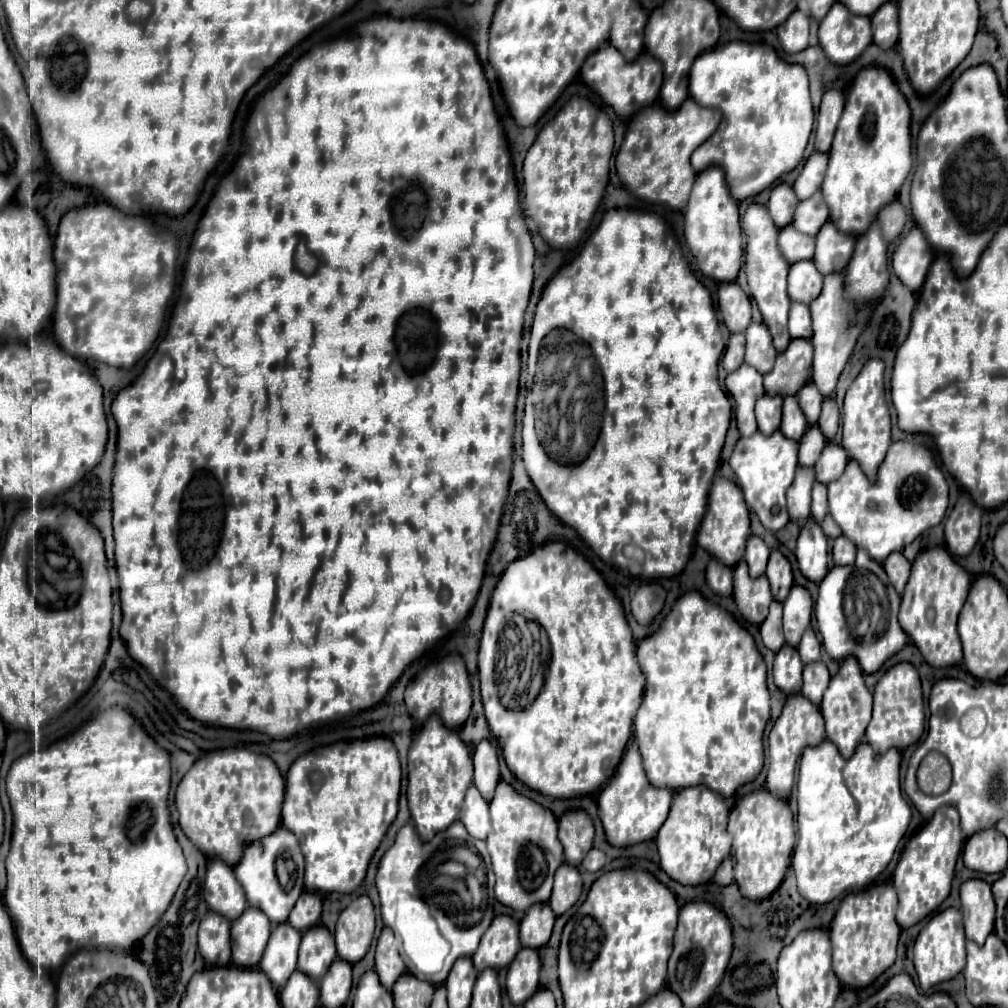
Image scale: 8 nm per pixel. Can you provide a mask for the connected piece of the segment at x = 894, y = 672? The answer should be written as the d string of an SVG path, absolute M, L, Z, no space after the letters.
M908 662L892 666L874 688L874 714L866 728L866 742L878 754L888 752L890 748L908 748L924 734L924 720L924 700L916 668Z

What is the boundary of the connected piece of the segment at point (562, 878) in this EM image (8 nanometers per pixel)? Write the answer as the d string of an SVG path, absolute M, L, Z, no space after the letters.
M562 864L554 876L554 890L548 900L556 916L562 916L568 908L572 908L582 894L582 878L578 868L570 864Z

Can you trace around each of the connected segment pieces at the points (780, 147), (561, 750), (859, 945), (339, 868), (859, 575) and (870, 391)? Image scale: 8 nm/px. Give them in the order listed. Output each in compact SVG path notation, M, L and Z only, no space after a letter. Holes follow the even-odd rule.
M728 42L716 46L696 58L690 70L688 92L692 100L700 106L710 106L720 110L722 122L718 130L692 152L692 168L696 174L708 166L720 166L724 170L730 194L742 202L762 190L770 188L782 174L792 172L804 158L804 150L814 124L814 110L808 92L806 70L798 64L788 64L778 58L778 54L766 44L750 42Z
M548 542L546 546L536 548L532 554L512 562L512 566L508 566L508 570L502 574L492 594L488 616L482 629L478 676L490 732L498 740L502 756L512 774L530 790L536 790L550 798L566 800L586 796L604 788L608 780L614 776L624 756L626 744L632 736L632 720L644 694L644 676L640 672L634 652L636 646L632 642L632 630L626 622L620 602L606 588L598 572L568 544ZM512 614L522 614L528 620L538 622L548 634L551 648L551 659L542 692L530 708L520 712L508 710L500 704L494 680L498 636Z
M890 884L872 886L866 892L858 894L848 894L842 900L830 926L830 940L832 968L844 986L866 988L894 964L896 944L900 936L900 926L894 918L896 904L896 890Z
M370 738L338 742L300 756L286 776L286 798L282 806L282 826L296 834L304 854L304 888L320 894L354 892L366 876L368 864L398 814L400 760L390 738Z
M858 554L856 564L844 568L834 566L820 582L820 594L814 610L824 650L836 662L854 656L866 674L874 674L908 642L896 618L898 606L900 596L890 586L882 564L872 560L870 556Z
M872 358L864 364L858 378L850 384L844 398L842 418L842 446L848 450L848 458L860 462L860 468L870 482L876 482L876 470L884 460L890 446L890 412L884 396L884 362Z

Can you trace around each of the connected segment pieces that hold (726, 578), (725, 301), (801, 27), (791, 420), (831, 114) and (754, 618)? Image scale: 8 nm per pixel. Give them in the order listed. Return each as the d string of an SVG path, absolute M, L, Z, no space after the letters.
M710 560L706 568L706 584L718 596L732 596L732 568L718 560Z
M730 282L730 284L720 284L718 288L718 308L722 314L724 324L732 334L744 332L750 326L752 318L752 304L746 292Z
M794 10L790 18L776 28L776 34L784 52L796 54L808 48L808 24L810 24L810 18L804 12Z
M786 396L784 398L784 414L782 414L780 432L790 440L800 442L806 428L808 428L808 424L806 424L806 418L804 418L800 406L798 406L798 400L794 396Z
M828 90L822 96L822 104L818 110L818 126L816 126L816 150L818 152L826 154L830 150L842 110L844 110L844 94L838 90Z
M744 560L734 568L734 602L742 618L750 624L762 624L772 602L772 592L766 576L750 578L748 564Z

